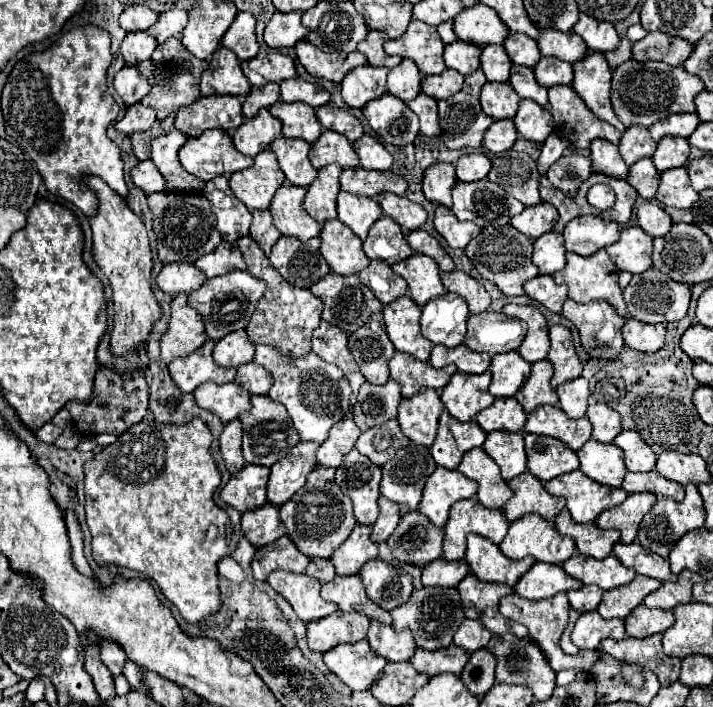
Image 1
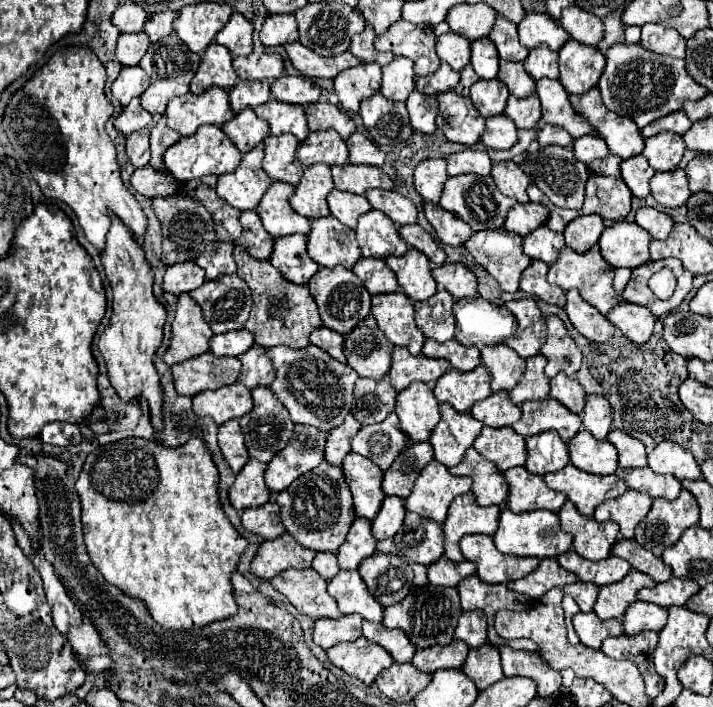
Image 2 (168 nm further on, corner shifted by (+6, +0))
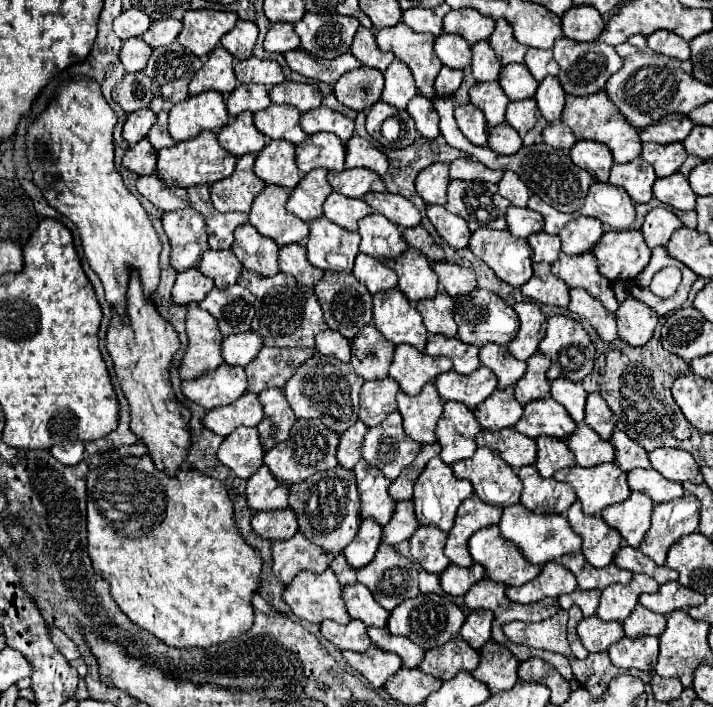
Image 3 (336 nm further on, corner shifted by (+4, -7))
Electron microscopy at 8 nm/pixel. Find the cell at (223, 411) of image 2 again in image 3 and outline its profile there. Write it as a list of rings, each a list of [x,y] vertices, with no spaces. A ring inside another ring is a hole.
[[[244,393],[236,403],[208,411],[204,417],[204,427],[218,433],[220,437],[226,437],[236,427],[240,425],[256,427],[262,419],[264,411],[258,397],[254,393]]]

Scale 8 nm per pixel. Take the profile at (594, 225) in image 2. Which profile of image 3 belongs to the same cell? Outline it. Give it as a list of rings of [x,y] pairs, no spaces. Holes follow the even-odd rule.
[[[578,217],[566,223],[560,229],[560,241],[562,241],[562,251],[570,255],[580,255],[584,251],[592,251],[596,241],[602,237],[602,223],[592,217]]]

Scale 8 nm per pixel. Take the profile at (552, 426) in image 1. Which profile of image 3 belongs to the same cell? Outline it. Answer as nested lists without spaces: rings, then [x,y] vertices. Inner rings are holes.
[[[542,397],[524,405],[524,415],[514,429],[532,439],[540,435],[566,439],[576,429],[576,423],[560,403],[556,403],[552,397]]]

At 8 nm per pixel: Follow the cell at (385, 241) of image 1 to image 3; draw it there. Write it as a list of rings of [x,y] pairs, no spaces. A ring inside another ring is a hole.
[[[372,213],[372,215],[364,217],[358,223],[358,227],[360,227],[358,233],[362,237],[362,241],[360,241],[360,253],[366,253],[366,255],[376,257],[376,259],[396,259],[398,255],[402,255],[408,249],[408,243],[404,241],[398,225],[394,225],[392,221],[388,221],[384,215]]]

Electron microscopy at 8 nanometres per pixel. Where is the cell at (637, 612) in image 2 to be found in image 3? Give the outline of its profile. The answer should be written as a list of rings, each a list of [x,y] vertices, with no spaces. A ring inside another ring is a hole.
[[[636,605],[636,609],[628,615],[628,619],[622,623],[628,639],[638,639],[644,635],[662,635],[666,627],[666,617],[660,613],[654,613],[646,609],[644,605]]]

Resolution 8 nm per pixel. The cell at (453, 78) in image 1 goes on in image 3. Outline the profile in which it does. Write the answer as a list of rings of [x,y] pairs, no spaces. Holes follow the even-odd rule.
[[[442,67],[440,69],[440,73],[438,73],[438,77],[436,77],[436,83],[434,83],[434,87],[436,87],[436,95],[452,95],[452,93],[456,93],[456,89],[460,87],[460,83],[462,83],[462,69],[450,69],[450,67]]]

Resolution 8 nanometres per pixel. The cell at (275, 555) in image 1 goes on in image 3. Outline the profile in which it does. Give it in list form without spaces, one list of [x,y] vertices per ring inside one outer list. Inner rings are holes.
[[[300,531],[286,541],[276,541],[272,545],[272,555],[274,573],[280,577],[284,585],[288,585],[298,575],[298,571],[326,571],[334,559],[332,553],[326,553],[322,547],[310,543]]]

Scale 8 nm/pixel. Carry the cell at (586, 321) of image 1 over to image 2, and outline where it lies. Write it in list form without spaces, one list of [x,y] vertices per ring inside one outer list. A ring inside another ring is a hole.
[[[568,290],[566,292],[566,306],[564,306],[572,326],[590,342],[606,342],[614,336],[616,328],[602,316],[596,308],[592,308],[578,290]]]

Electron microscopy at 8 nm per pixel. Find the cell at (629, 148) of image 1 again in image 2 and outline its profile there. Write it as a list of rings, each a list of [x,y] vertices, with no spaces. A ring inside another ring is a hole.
[[[592,88],[582,96],[570,96],[570,102],[576,112],[590,120],[590,124],[606,140],[612,154],[620,156],[622,160],[642,154],[644,138],[636,128],[634,120],[622,118],[616,112],[604,108],[598,88]]]

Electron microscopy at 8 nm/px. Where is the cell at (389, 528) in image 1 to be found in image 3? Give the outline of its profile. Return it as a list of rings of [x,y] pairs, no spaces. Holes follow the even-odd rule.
[[[400,501],[400,503],[396,503],[396,511],[394,511],[390,523],[384,525],[382,543],[388,543],[388,545],[402,543],[402,541],[410,539],[418,527],[420,527],[420,523],[416,521],[416,515],[414,515],[414,503]]]

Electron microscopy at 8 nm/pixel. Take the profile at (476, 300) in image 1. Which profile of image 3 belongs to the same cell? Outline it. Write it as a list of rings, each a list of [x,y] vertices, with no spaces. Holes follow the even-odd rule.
[[[436,261],[436,263],[432,263],[432,269],[438,273],[440,287],[450,297],[456,297],[460,293],[468,293],[468,291],[476,289],[476,273],[468,267],[448,263],[448,261]]]

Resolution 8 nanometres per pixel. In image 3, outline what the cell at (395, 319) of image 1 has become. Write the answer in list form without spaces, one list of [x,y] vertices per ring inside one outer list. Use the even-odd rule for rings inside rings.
[[[386,289],[374,295],[374,325],[394,345],[412,345],[424,351],[428,331],[418,309],[398,289]]]

